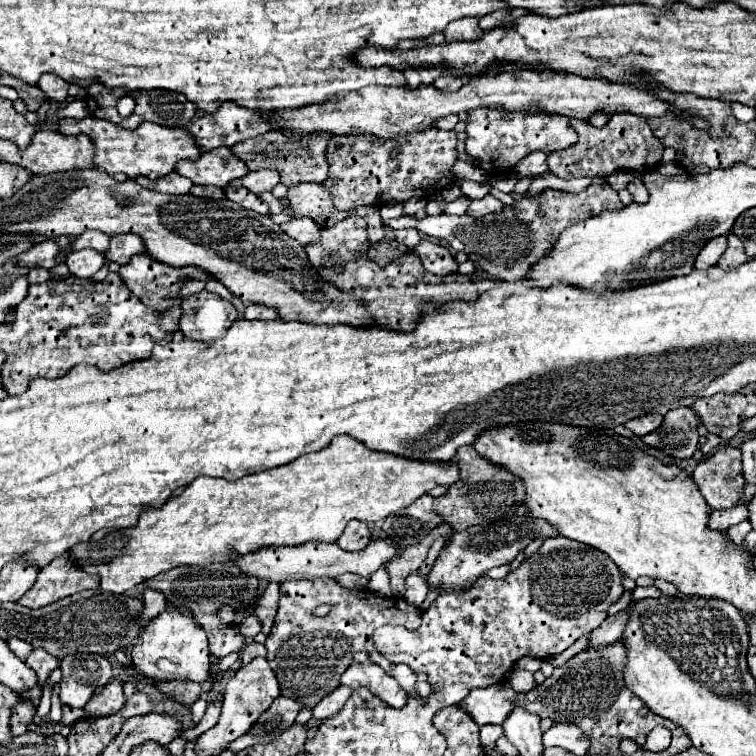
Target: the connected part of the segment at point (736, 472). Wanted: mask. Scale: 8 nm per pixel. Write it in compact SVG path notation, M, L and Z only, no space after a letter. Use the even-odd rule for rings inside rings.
M721 445L697 463L693 479L713 509L733 507L745 491L741 451L731 445Z

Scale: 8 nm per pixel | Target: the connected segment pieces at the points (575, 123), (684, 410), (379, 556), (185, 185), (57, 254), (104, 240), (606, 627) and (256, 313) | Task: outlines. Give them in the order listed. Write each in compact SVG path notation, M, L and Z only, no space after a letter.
M627 113L611 115L603 127L595 127L583 119L571 119L571 127L579 135L577 143L569 149L553 151L547 155L549 171L561 179L583 177L583 175L607 177L619 169L647 173L647 171L653 171L661 163L663 145L659 143L659 139L655 139L655 135L653 135L651 127L645 123L645 119L639 119L631 113L629 115Z
M677 407L665 415L661 431L645 435L643 441L651 447L665 451L667 455L689 459L695 453L699 441L697 425L699 419L691 407Z
M381 539L371 541L361 551L343 551L339 545L327 545L327 543L305 543L299 547L263 547L259 551L239 555L231 563L239 567L243 573L253 575L261 581L277 581L283 583L287 579L315 579L315 577L337 577L341 573L357 573L363 577L369 577L375 573L383 563L391 561L395 557L395 547L391 543L385 543Z
M173 171L173 173L167 175L167 177L161 177L161 179L157 179L157 181L151 181L151 179L147 179L147 177L139 177L139 179L135 179L135 181L137 181L139 185L145 185L147 189L157 189L157 191L163 191L163 193L189 193L191 187L193 187L191 179L181 177L177 171Z
M47 239L47 241L37 243L35 247L31 247L31 251L27 251L27 255L19 257L17 263L19 265L27 265L27 267L45 267L45 269L51 269L57 263L63 263L65 255L69 251L71 251L71 245L65 251L61 251L59 245L53 239Z
M87 231L87 233L83 233L83 235L79 235L79 237L73 239L73 251L91 247L91 249L95 249L99 253L107 253L109 239L111 237L105 235L105 233L101 233L101 231Z
M629 607L615 613L615 615L609 615L601 627L597 627L595 631L591 631L591 647L597 647L597 645L603 645L603 643L613 643L613 641L619 641L625 627L627 627L627 621L629 621Z
M247 305L245 313L243 313L245 319L279 319L279 311L275 311L275 307L265 307L265 305Z

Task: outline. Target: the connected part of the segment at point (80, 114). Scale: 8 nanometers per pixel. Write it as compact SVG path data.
M74 100L58 112L59 118L83 119L89 115L87 105L83 100Z

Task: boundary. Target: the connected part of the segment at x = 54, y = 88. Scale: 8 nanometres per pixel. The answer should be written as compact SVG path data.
M41 75L37 85L47 95L47 99L53 99L53 101L65 101L67 99L69 83L65 79L59 79L57 75Z

